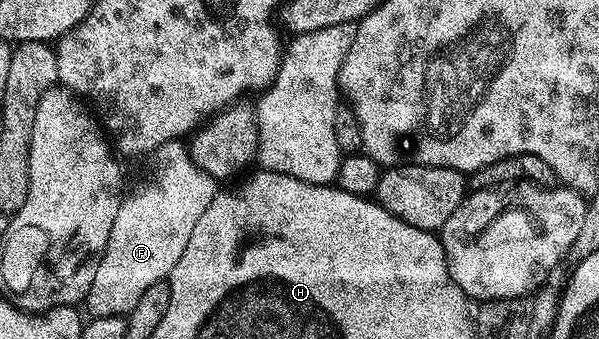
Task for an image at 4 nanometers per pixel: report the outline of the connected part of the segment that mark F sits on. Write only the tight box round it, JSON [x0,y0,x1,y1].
[87,151,209,317]

